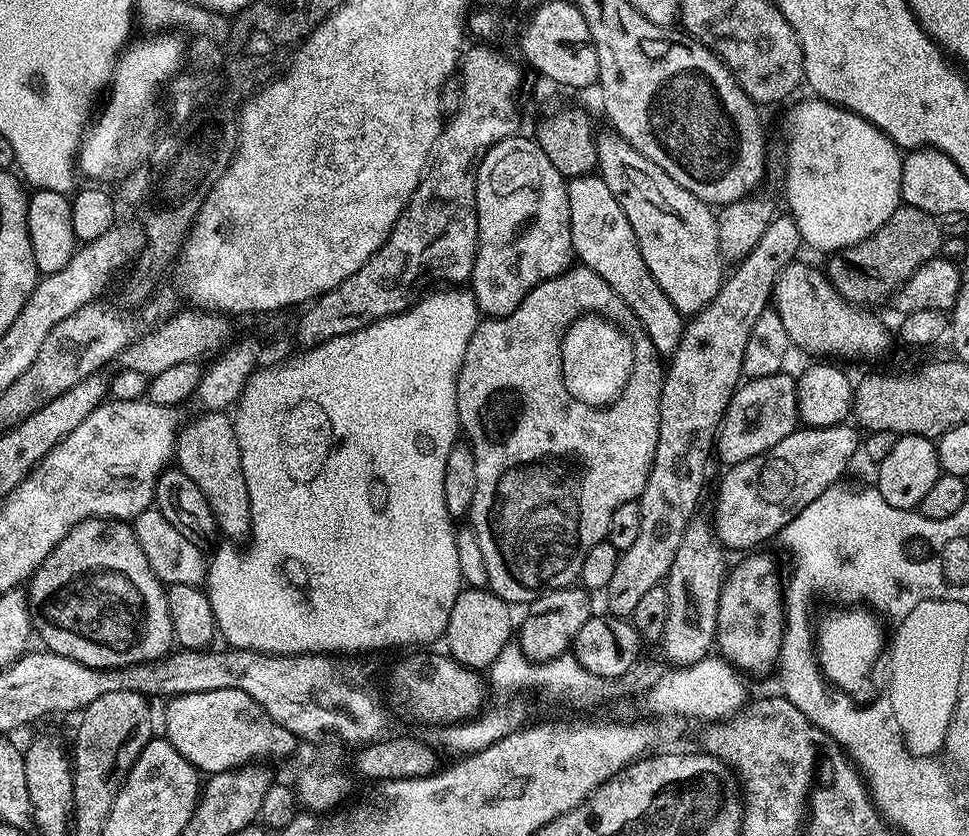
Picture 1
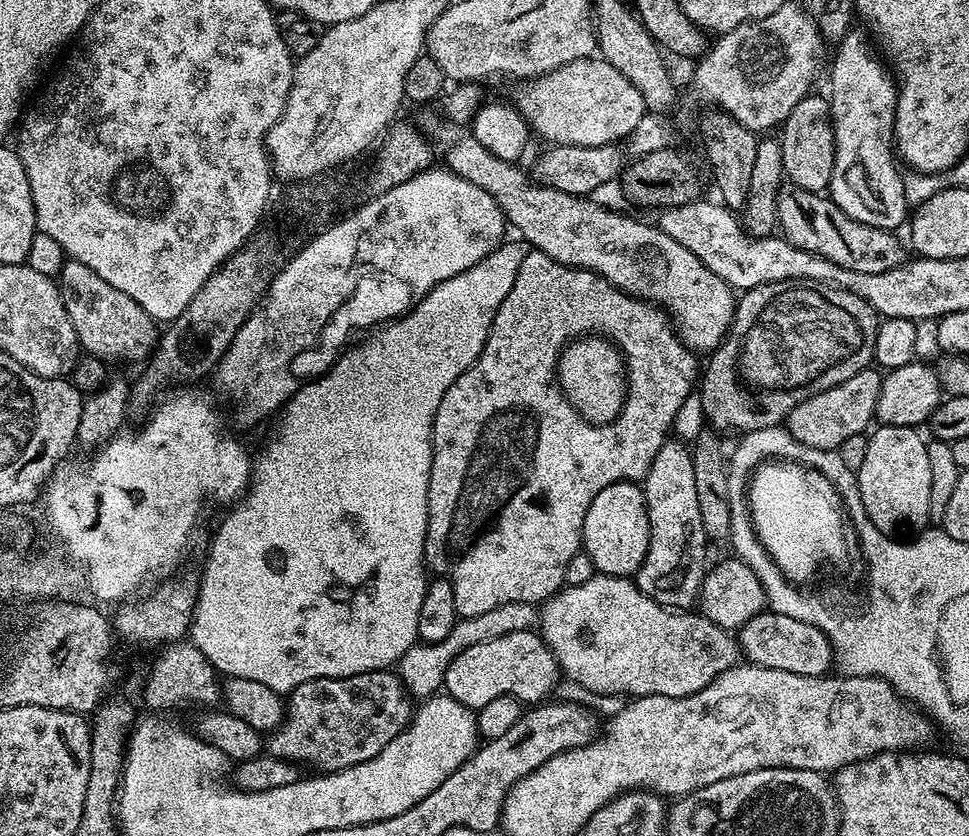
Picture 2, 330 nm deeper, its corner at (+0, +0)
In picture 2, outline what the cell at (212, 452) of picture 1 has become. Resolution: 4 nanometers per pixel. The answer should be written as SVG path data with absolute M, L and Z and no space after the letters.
M71 258L65 259L58 283L62 302L66 306L66 314L70 314L70 322L74 322L74 330L80 339L81 349L87 355L96 356L105 362L113 362L112 360L144 362L151 357L158 343L158 324L150 314L146 314L146 310L142 310L142 306L138 306L138 302L134 302L134 298L122 294L122 290L118 290L115 286L110 286L110 282L106 282L106 278L98 278L98 274L94 274L94 270L90 270L90 266Z

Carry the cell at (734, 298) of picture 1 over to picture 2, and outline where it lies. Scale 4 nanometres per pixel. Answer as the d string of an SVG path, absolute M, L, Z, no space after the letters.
M815 94L804 96L798 102L798 106L790 110L779 132L782 166L787 183L795 184L802 190L823 193L832 183L834 154L836 153L829 101Z

